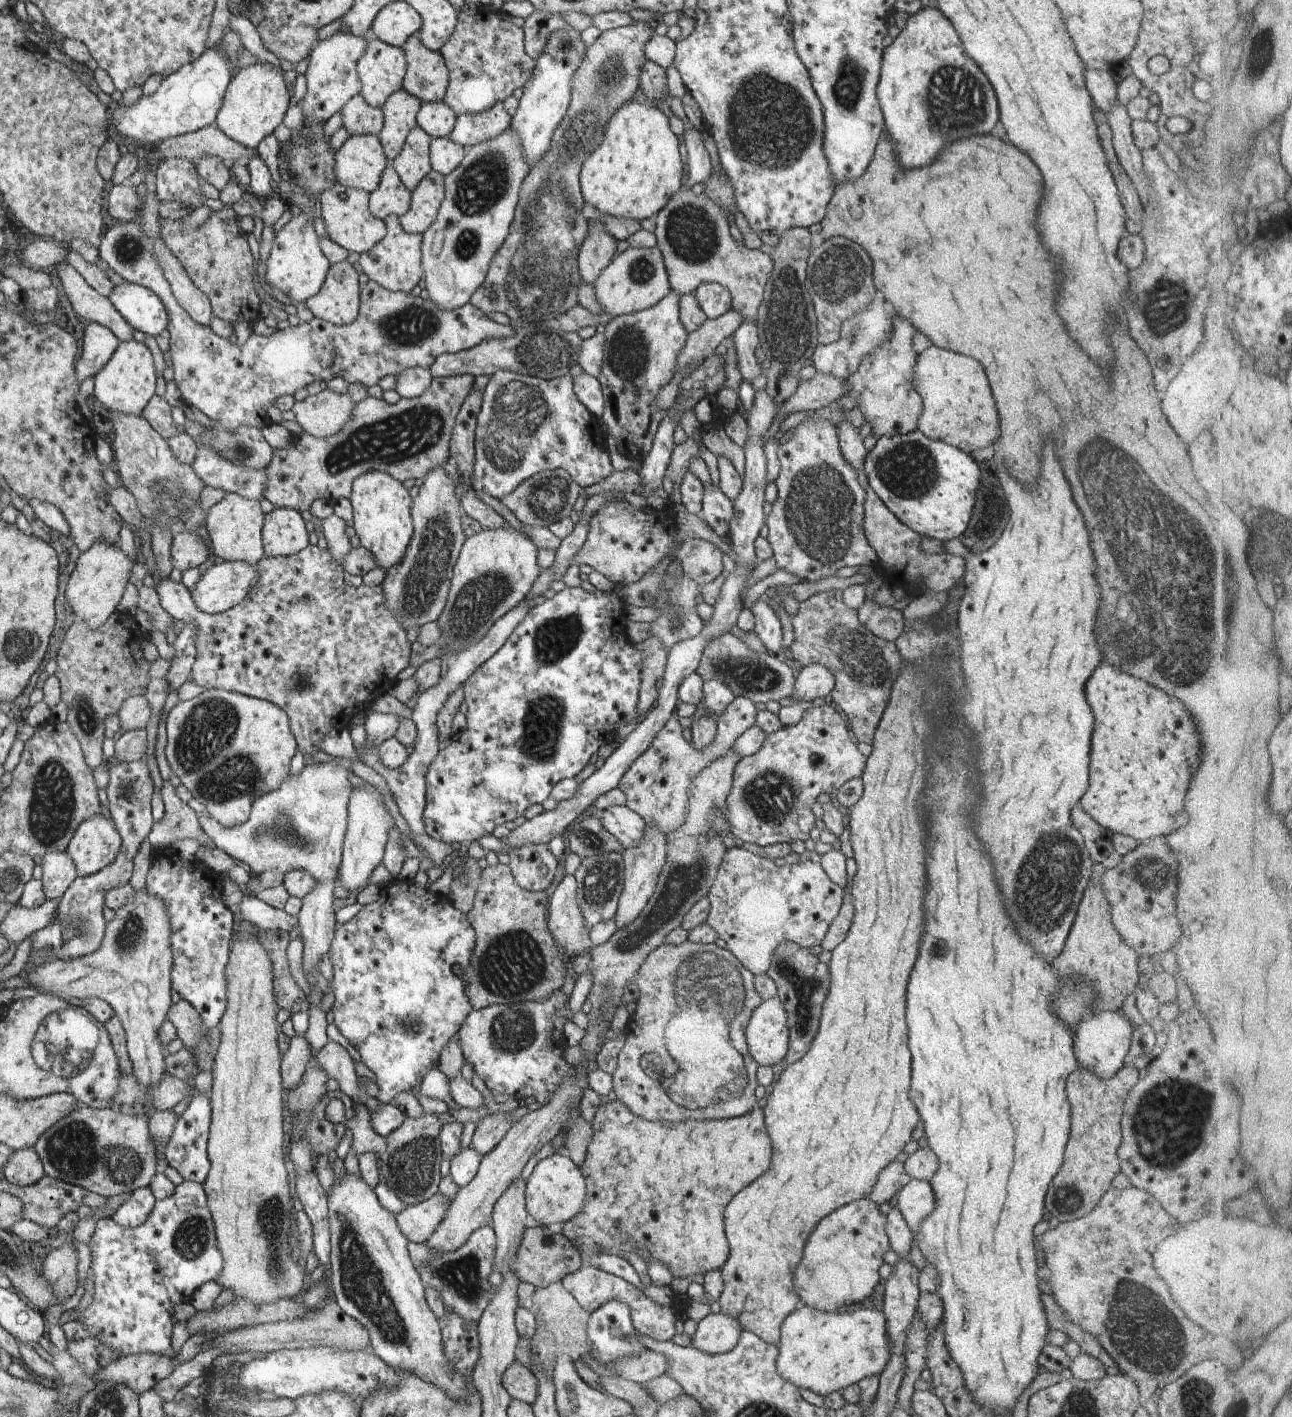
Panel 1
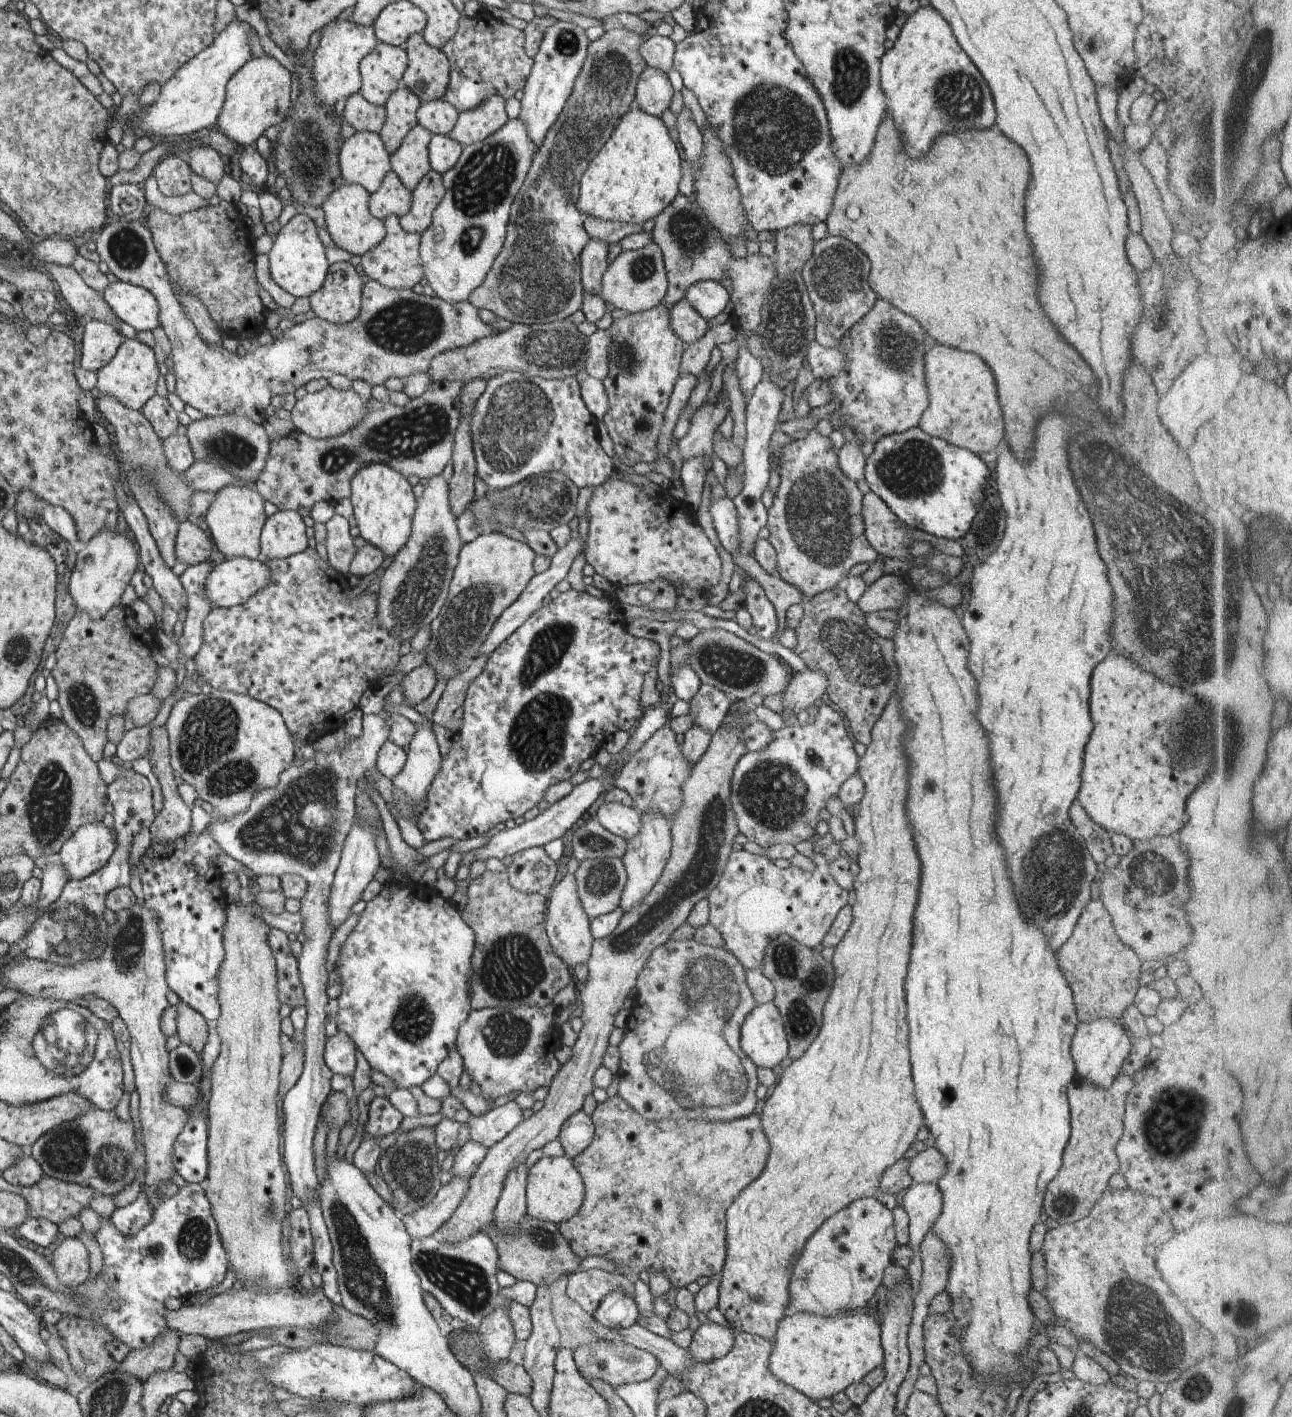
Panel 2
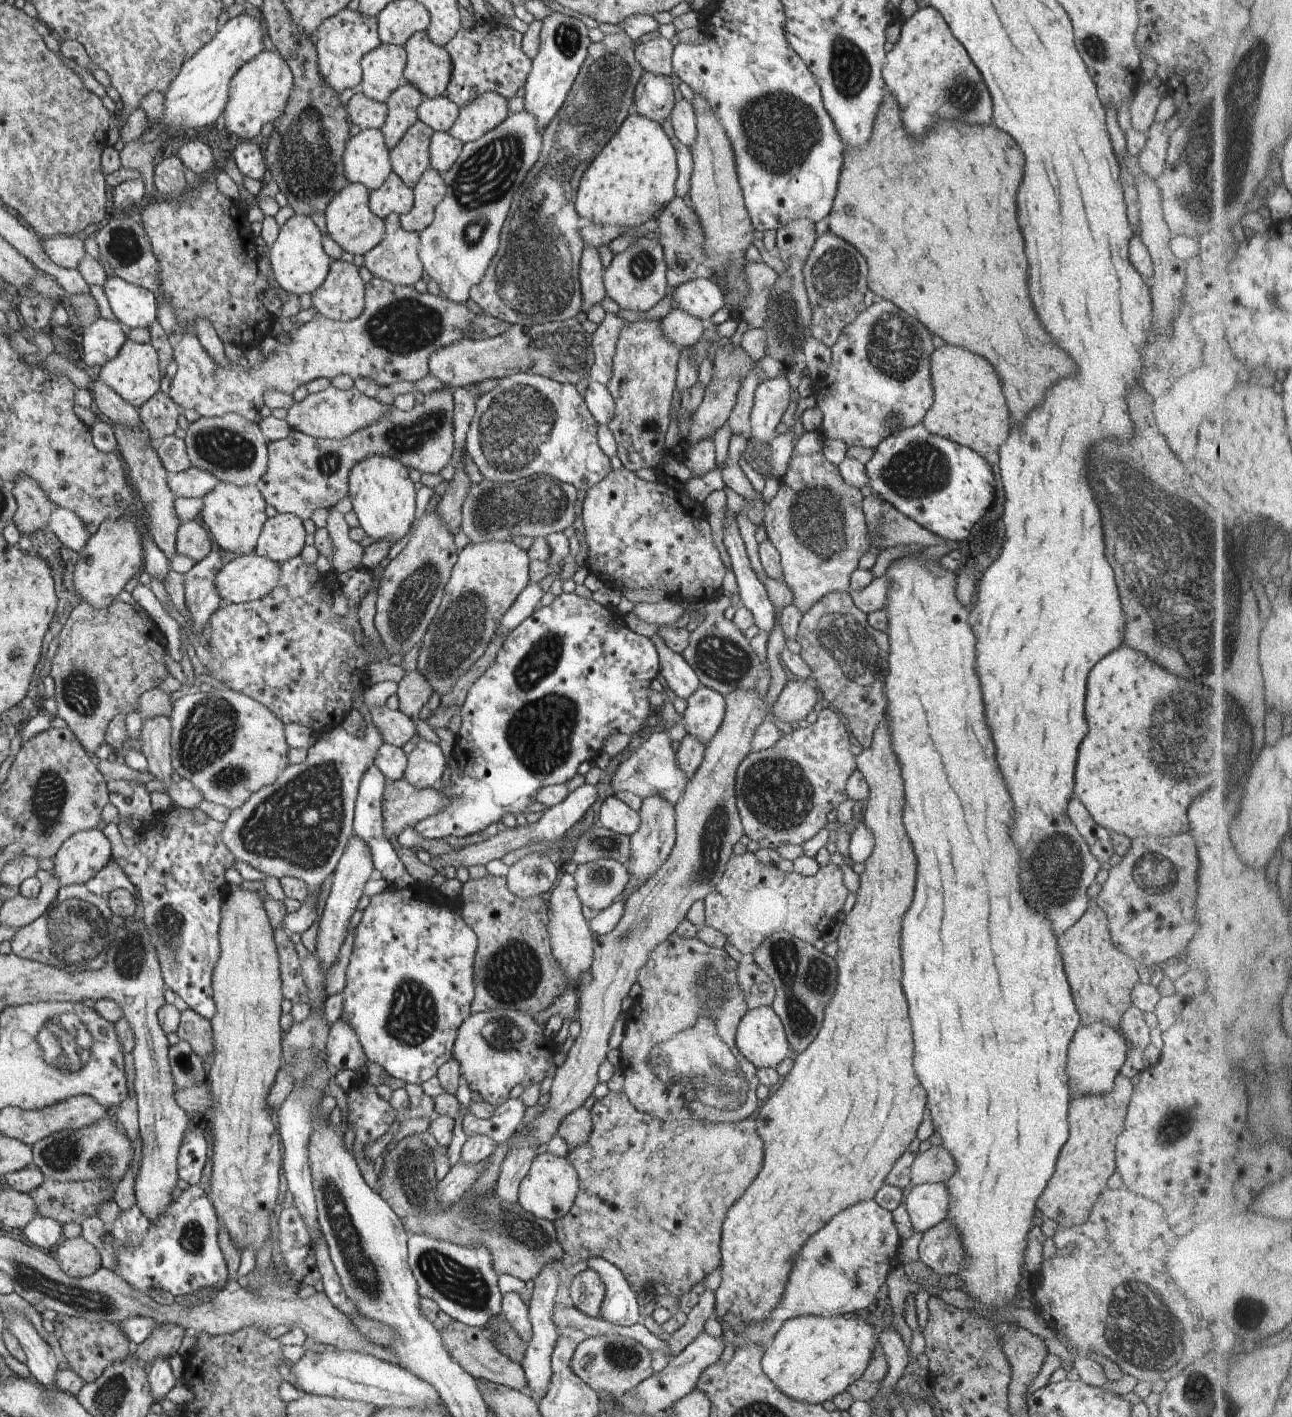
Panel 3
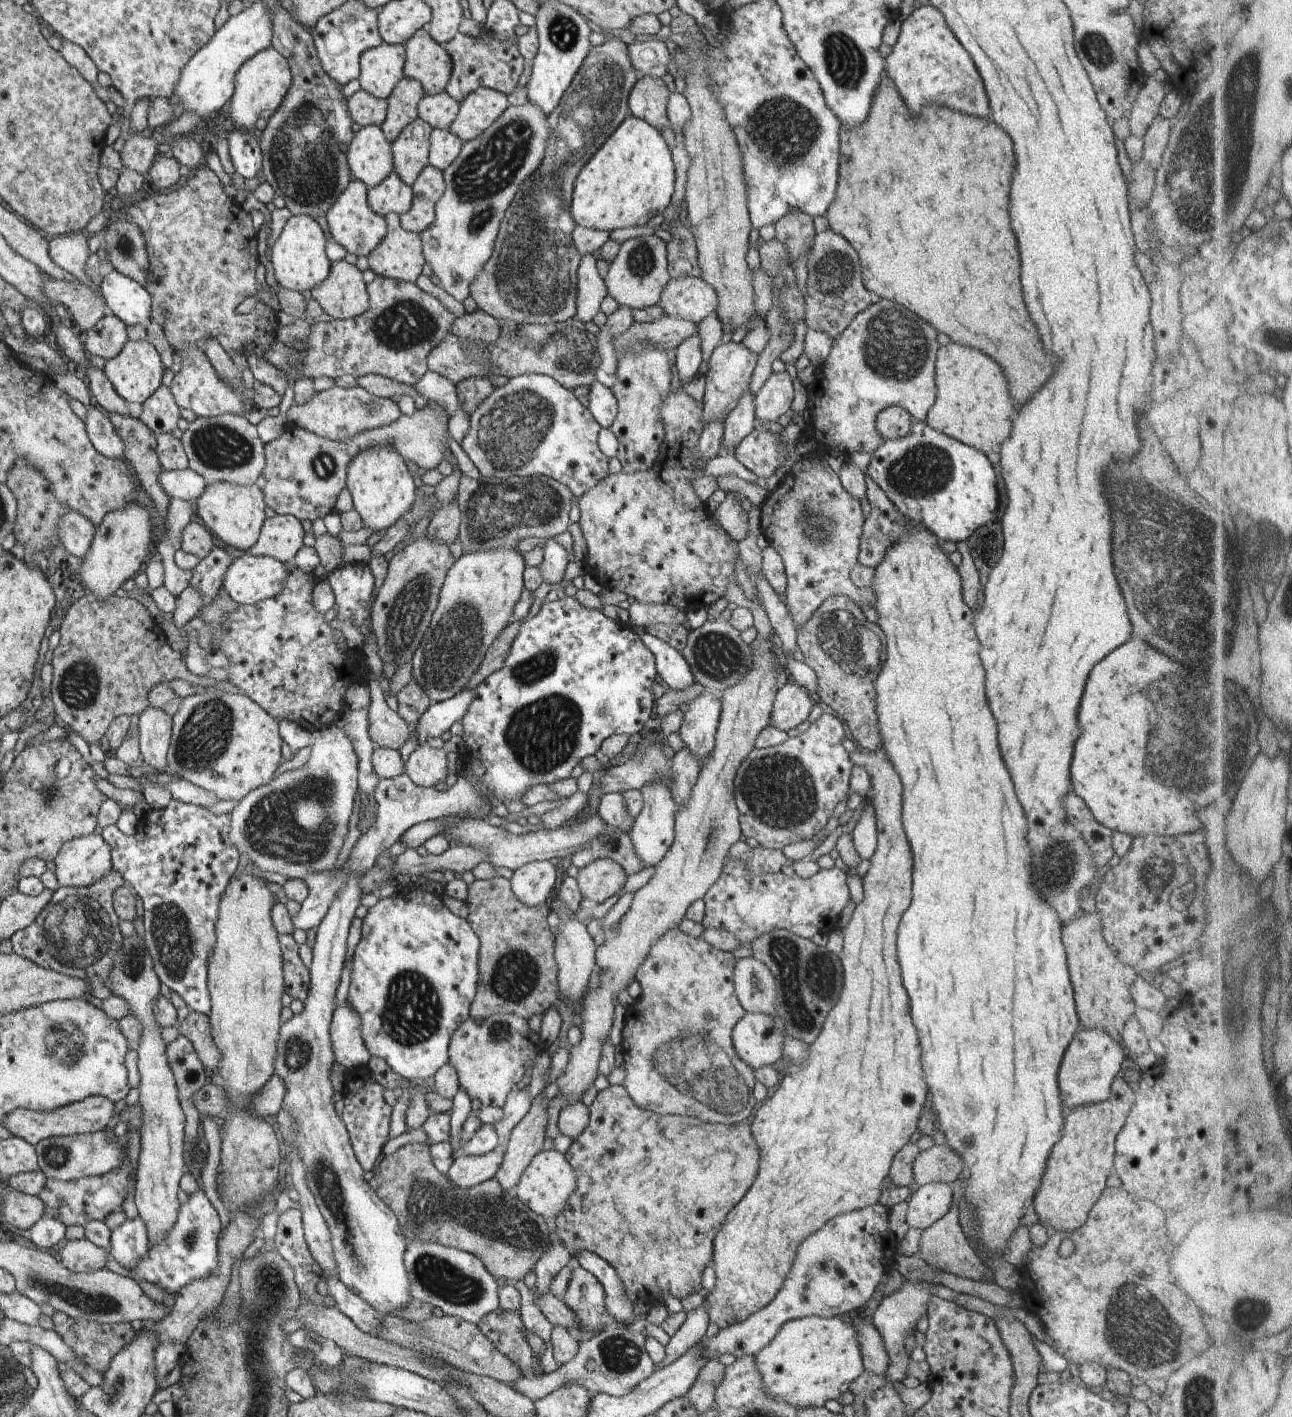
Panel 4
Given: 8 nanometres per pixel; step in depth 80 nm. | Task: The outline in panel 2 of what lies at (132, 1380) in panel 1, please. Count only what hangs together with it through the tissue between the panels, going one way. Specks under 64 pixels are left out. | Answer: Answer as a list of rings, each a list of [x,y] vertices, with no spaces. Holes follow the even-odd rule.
[[[173,1329],[162,1330],[149,1346],[129,1350],[115,1371],[145,1380],[155,1371],[171,1369],[179,1335],[179,1332]]]

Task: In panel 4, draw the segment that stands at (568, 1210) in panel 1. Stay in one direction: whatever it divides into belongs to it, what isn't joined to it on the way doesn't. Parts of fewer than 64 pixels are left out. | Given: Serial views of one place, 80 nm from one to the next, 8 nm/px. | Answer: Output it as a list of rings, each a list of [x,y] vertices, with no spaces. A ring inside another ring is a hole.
[[[555,1149],[541,1150],[527,1163],[515,1183],[513,1194],[535,1214],[552,1221],[575,1188],[575,1179],[564,1154]]]

